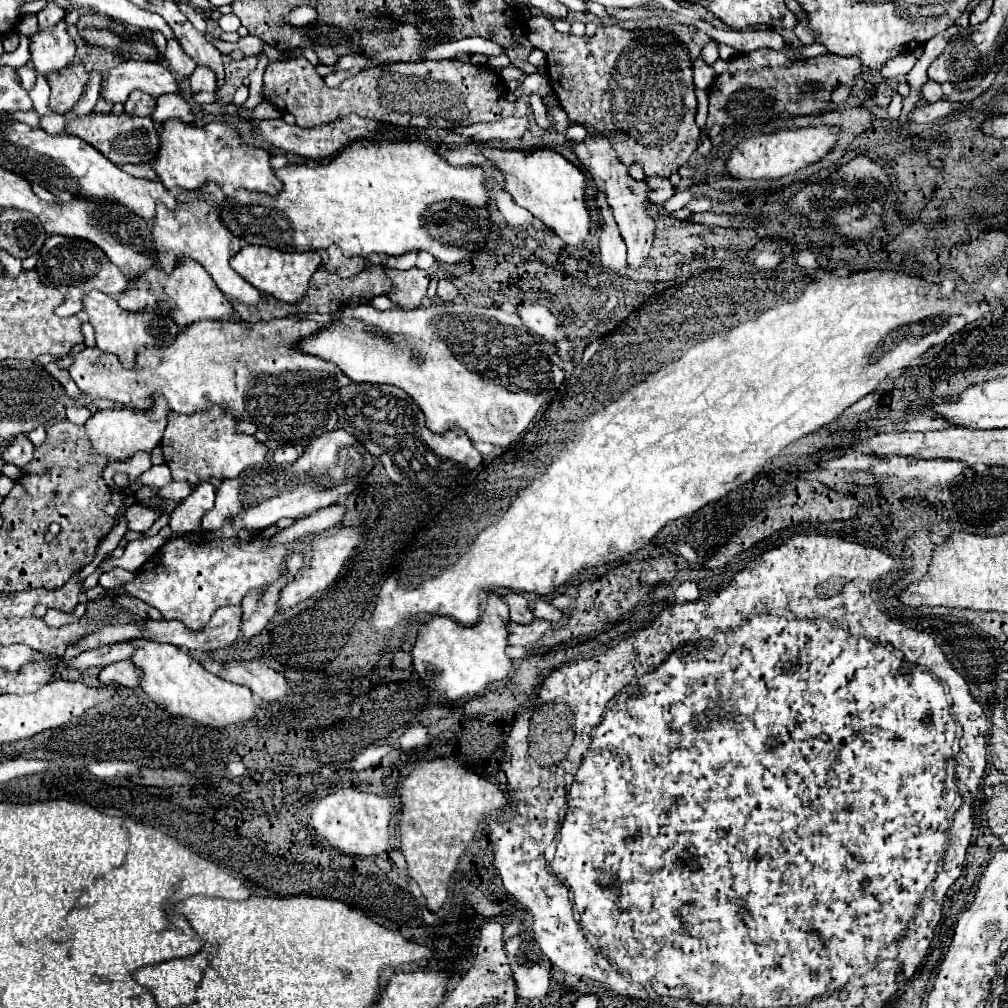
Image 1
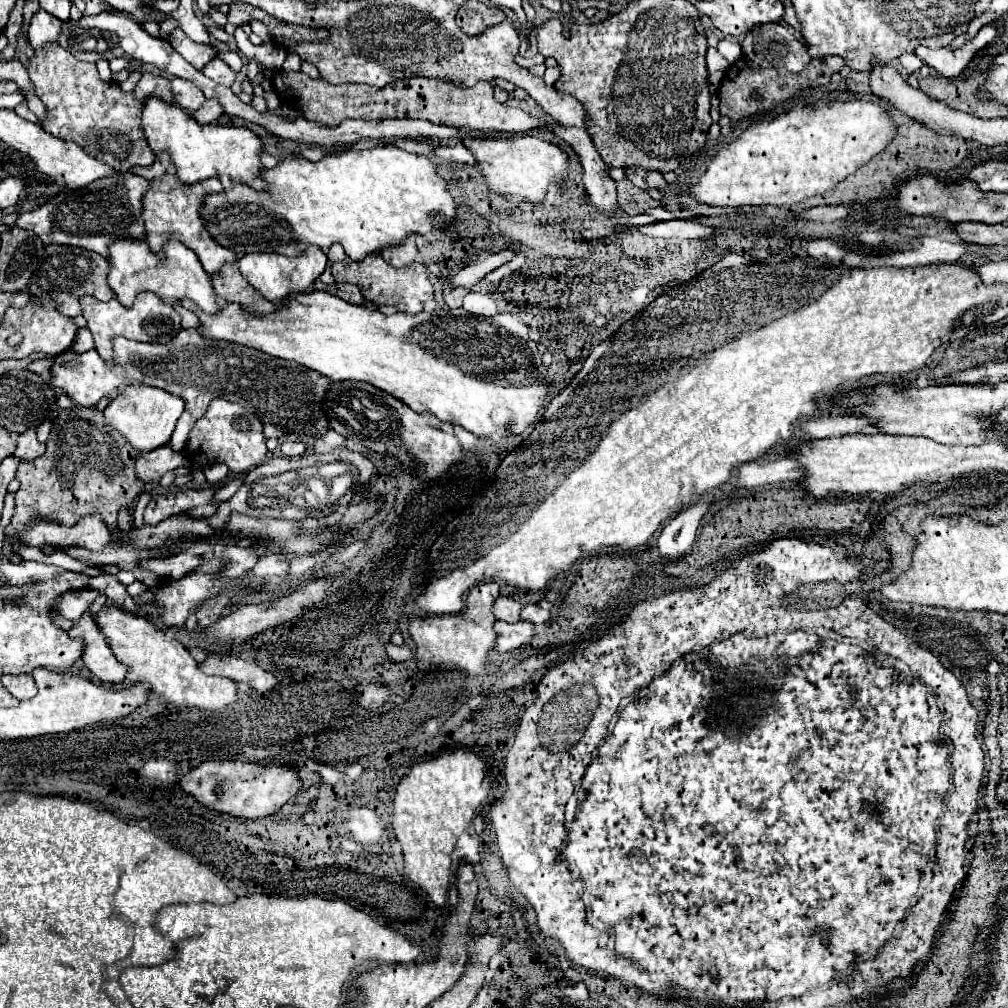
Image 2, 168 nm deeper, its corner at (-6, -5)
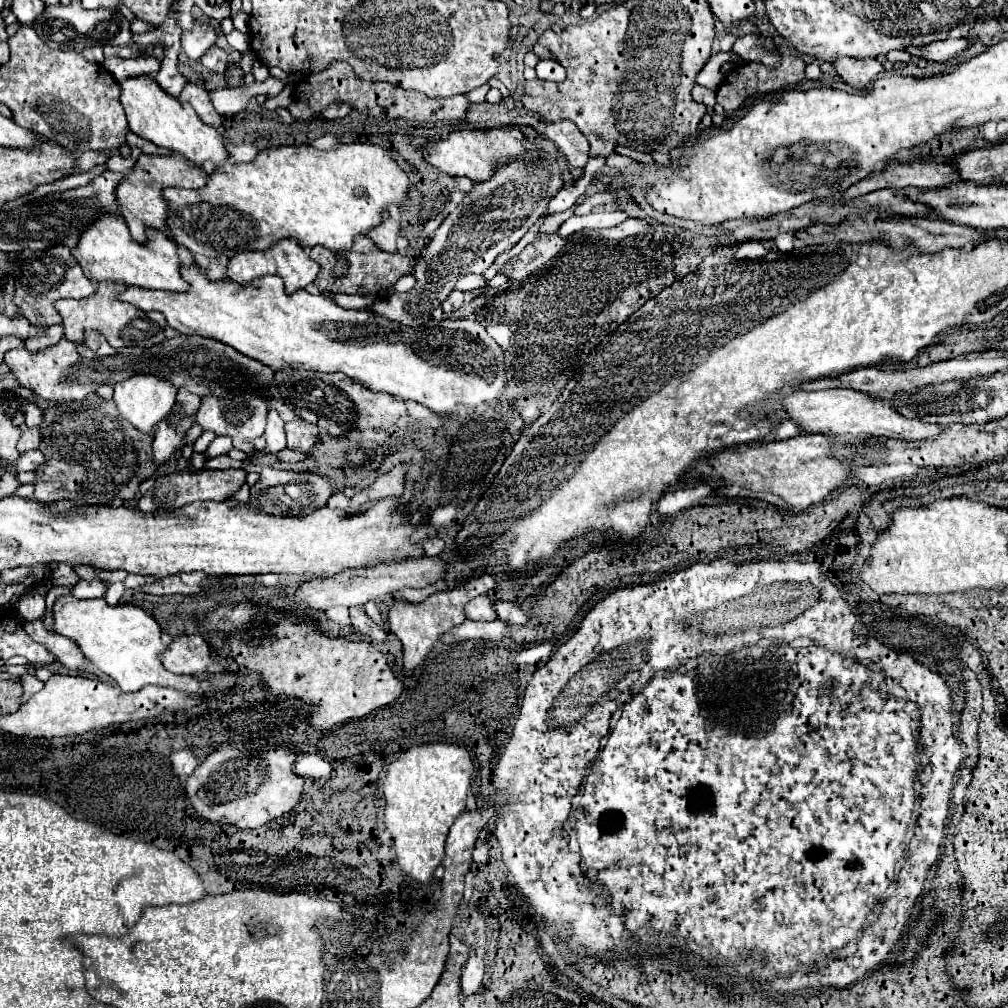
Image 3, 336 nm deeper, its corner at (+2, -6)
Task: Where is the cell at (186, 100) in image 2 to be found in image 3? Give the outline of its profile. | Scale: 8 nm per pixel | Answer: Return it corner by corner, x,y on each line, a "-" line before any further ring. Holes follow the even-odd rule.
187,84
187,86
183,88
183,92
179,94
179,100
191,104
193,110
197,112
197,116
199,116
205,124
215,126
215,128
221,126
221,116
215,112
215,108
213,108
213,104
211,104
211,100
209,100
209,96
207,96
207,90
203,90
203,88
195,86
195,84

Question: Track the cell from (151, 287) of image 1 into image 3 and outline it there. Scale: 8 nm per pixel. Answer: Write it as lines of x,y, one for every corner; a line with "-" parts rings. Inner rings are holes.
103,216
93,228
83,232
79,248
73,248
73,256
79,260
85,276
93,282
123,282
127,286
139,286
149,290
171,290
187,292
189,284
181,276
181,258
177,254
175,242
171,242
163,232
147,228
149,242
139,244
131,238
129,228
121,216

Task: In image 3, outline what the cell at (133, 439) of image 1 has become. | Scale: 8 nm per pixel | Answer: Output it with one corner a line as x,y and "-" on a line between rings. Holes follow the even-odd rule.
133,376
115,384
113,402
119,414
139,432
153,434
157,424
171,414
177,388
153,376

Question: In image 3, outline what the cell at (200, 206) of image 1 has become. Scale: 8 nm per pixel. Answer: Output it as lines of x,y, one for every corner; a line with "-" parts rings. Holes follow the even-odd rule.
141,154
137,160
135,170
119,184
117,194
119,194
119,212
123,214
131,236
145,244
147,234
145,228
155,228
159,232
165,232
167,238
171,238
171,232
167,228
167,200
161,196
161,192
169,186
177,188
203,188
207,186
207,174
201,168
191,168
187,160
171,158
171,156
155,156
155,154

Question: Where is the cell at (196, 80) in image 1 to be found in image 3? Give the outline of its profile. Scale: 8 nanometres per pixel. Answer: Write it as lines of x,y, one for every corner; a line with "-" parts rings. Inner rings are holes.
213,46
213,48
209,48
203,54
201,64
211,74
225,74
225,70
227,70
227,52
221,50
221,48
217,48
217,46

